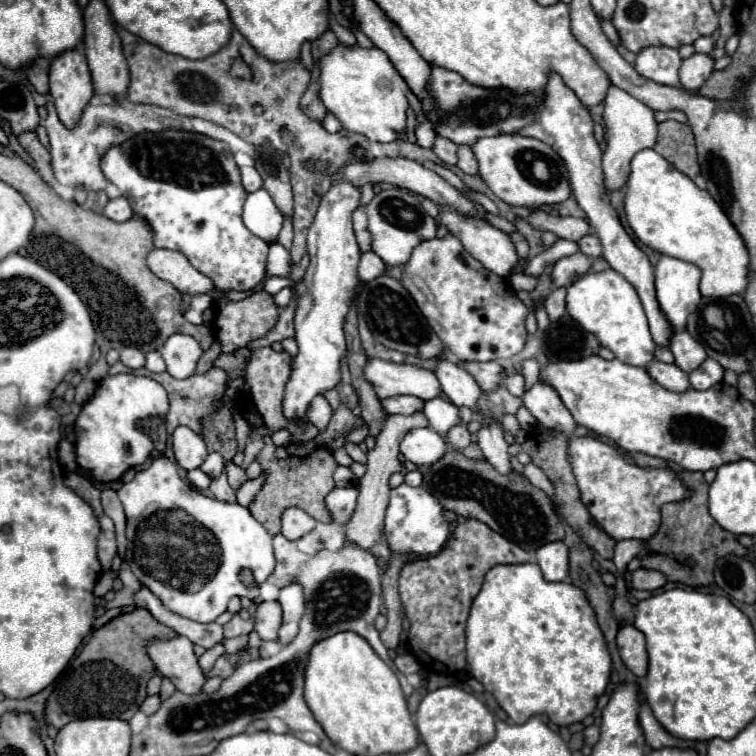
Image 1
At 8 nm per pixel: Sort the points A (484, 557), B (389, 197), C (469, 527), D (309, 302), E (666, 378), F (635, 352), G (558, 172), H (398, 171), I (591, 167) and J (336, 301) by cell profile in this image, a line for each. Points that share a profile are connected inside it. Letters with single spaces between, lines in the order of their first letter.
A C
B
D J
E
F
G
H
I

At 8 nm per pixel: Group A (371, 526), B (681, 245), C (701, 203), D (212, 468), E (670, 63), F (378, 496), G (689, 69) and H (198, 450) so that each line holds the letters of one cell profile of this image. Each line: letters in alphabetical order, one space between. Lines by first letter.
A F
B C
D
E
G
H

